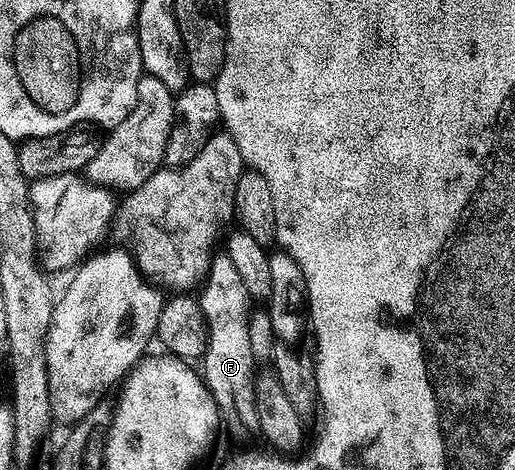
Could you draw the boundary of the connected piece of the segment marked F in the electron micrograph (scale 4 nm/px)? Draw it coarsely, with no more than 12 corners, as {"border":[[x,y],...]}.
{"border":[[226,253],[197,298],[203,382],[225,431],[257,428],[253,300]]}

